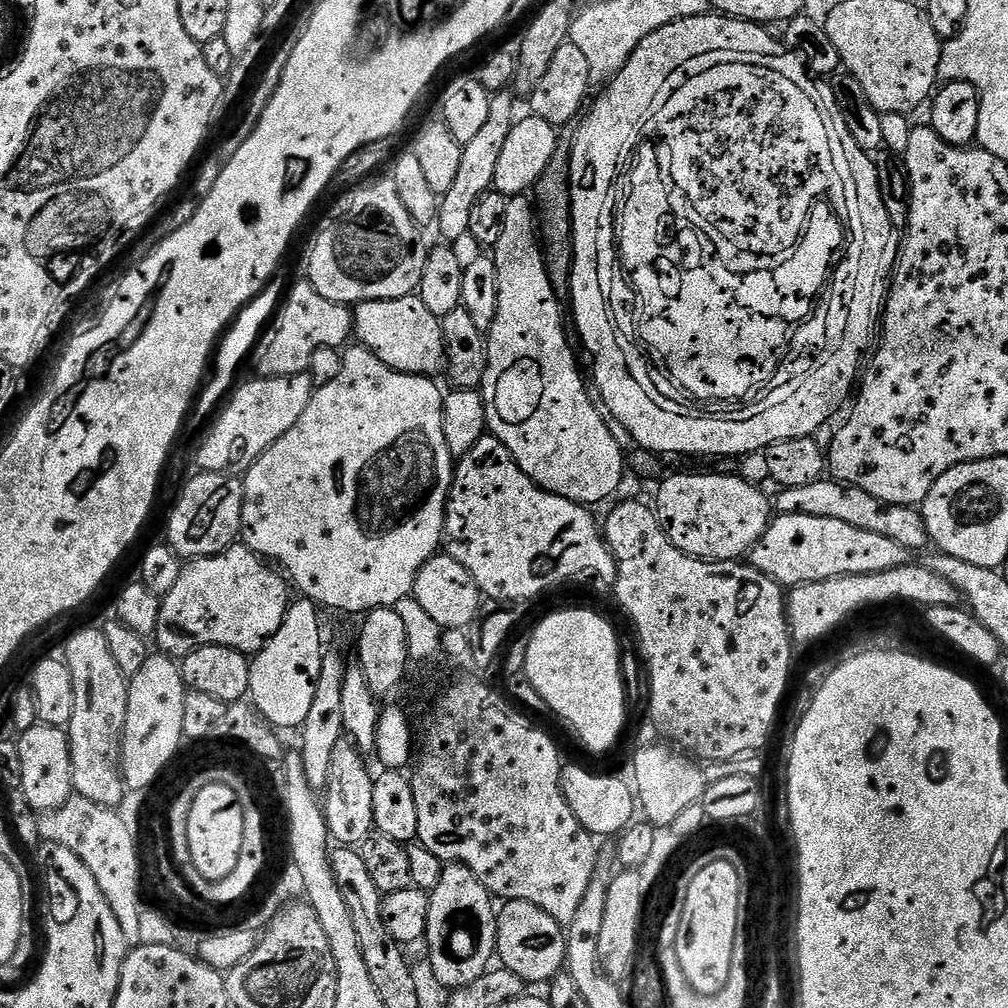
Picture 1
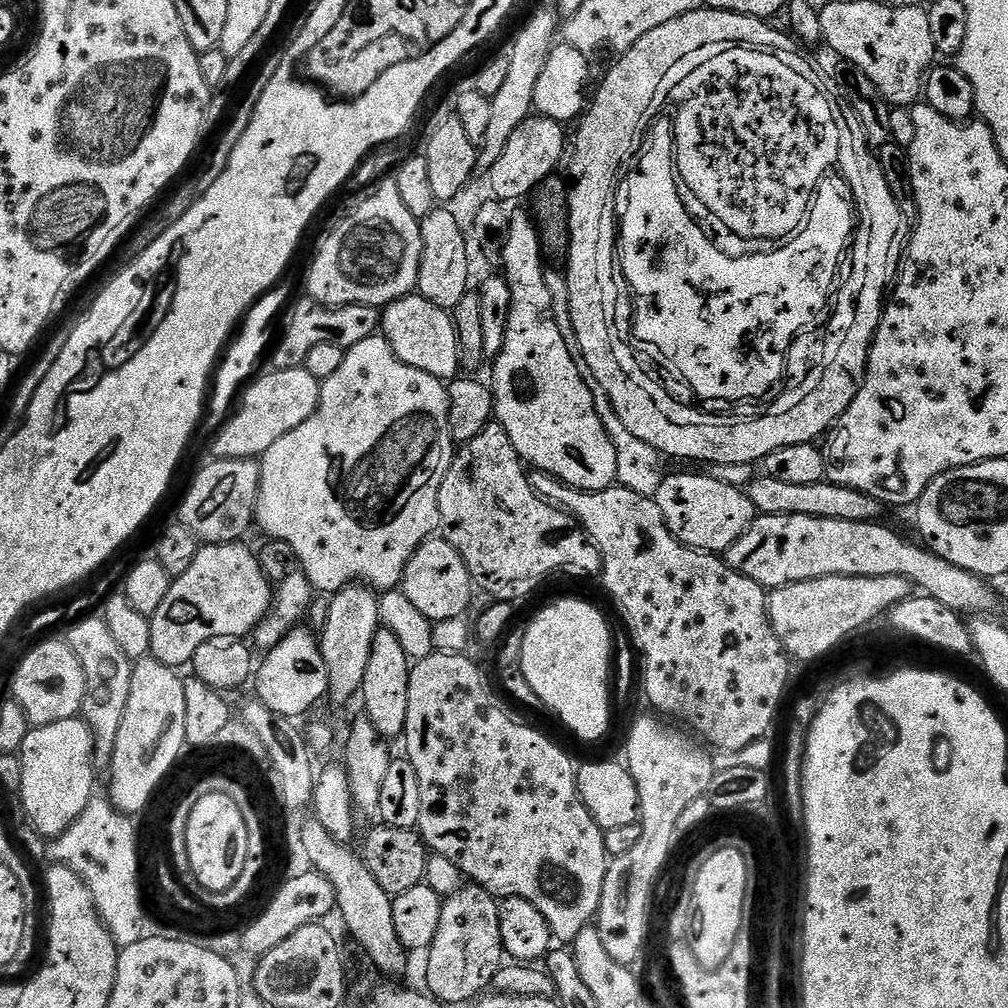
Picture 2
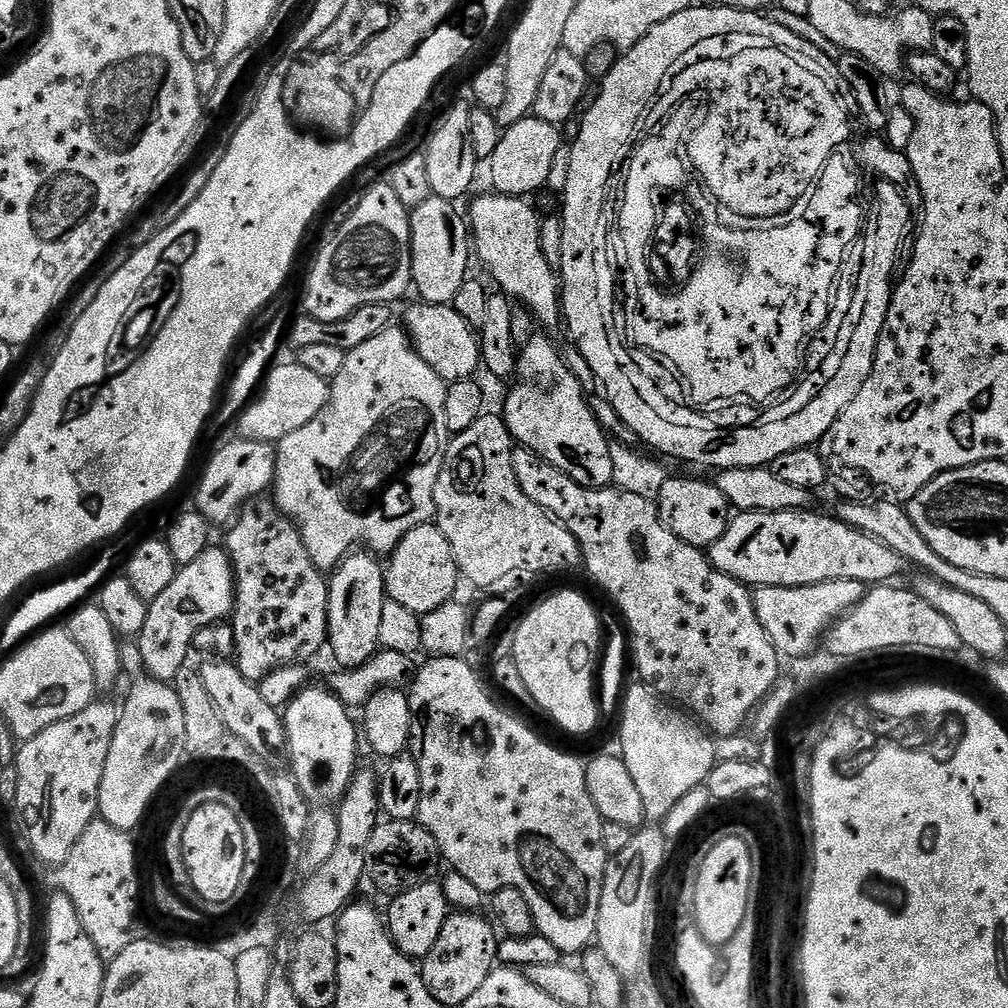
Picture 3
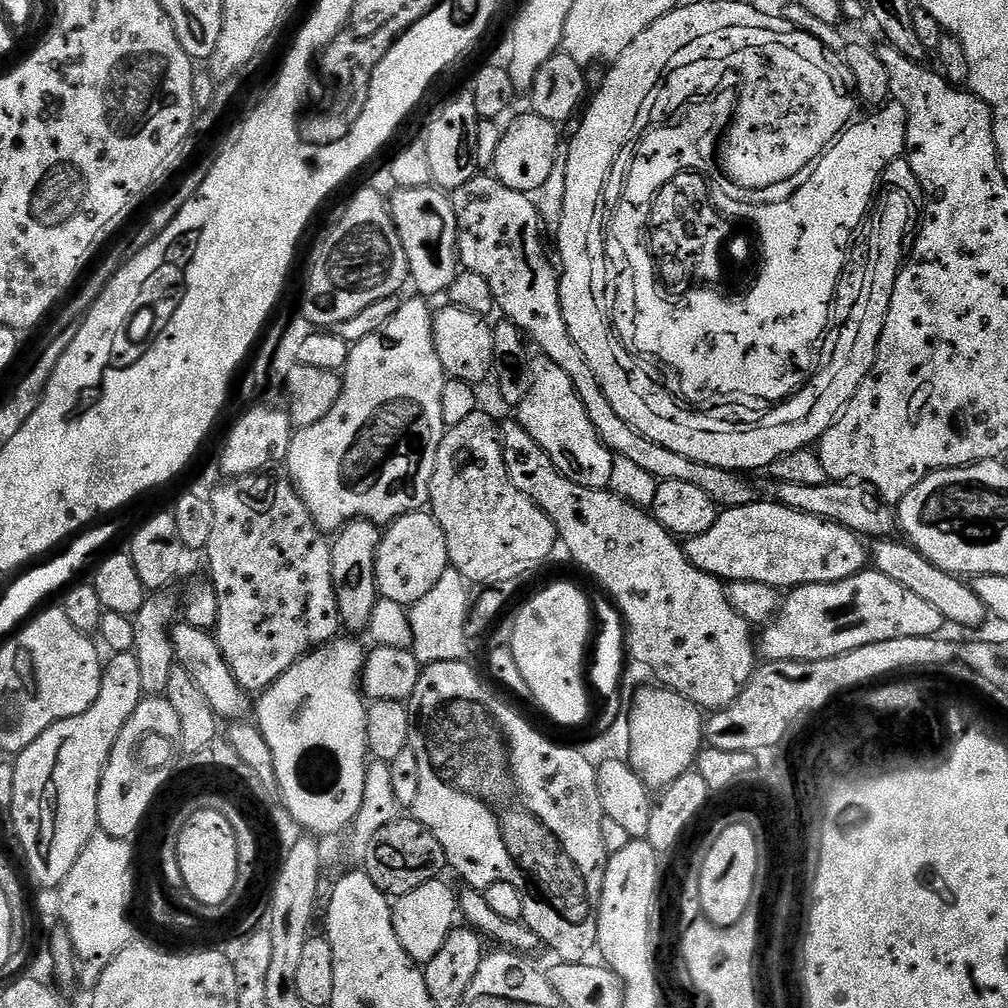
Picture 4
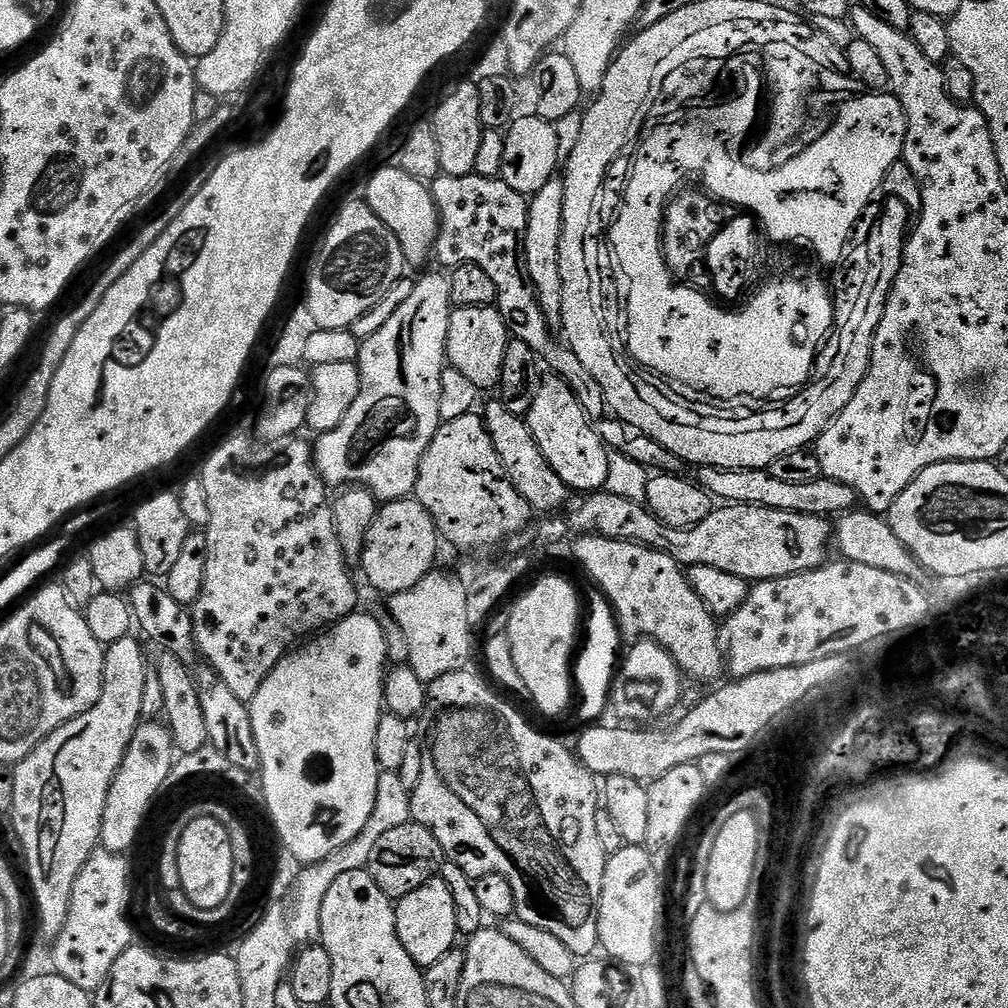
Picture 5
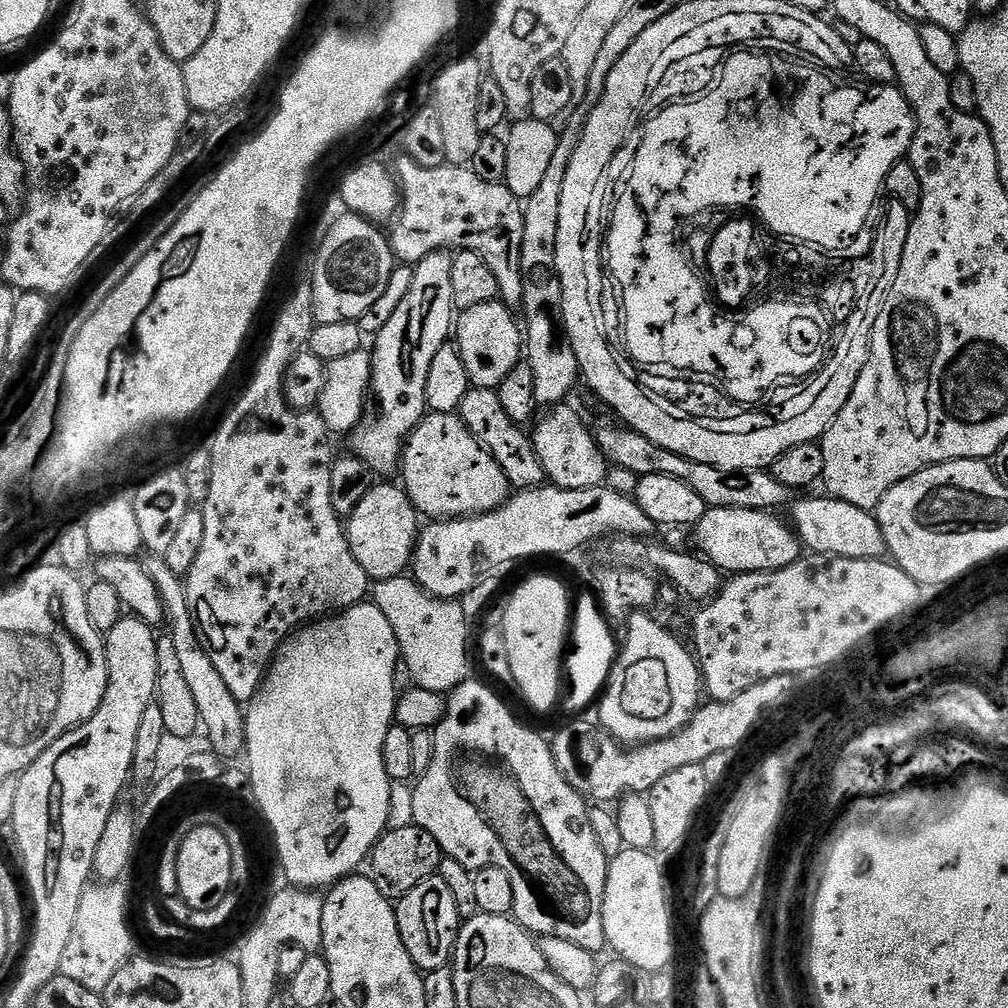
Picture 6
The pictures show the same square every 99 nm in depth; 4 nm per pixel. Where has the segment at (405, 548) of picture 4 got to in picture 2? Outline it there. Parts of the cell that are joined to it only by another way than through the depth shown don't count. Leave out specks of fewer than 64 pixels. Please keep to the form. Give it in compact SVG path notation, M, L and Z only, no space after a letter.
M443 538L427 540L410 558L404 576L400 579L399 591L410 598L411 604L426 618L433 622L446 618L458 618L467 613L468 603L474 593L474 581L468 573L466 562L462 562L462 554L450 546L450 542Z

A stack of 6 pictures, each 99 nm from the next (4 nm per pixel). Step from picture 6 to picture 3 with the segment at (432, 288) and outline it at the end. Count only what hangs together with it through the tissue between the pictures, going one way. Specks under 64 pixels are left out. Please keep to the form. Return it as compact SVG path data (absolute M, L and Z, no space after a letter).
M390 326L382 330L382 334L374 334L362 342L362 346L354 346L346 352L346 363L342 371L330 382L328 401L322 410L302 430L294 430L294 434L286 434L286 438L278 441L276 450L276 479L274 481L274 499L284 515L289 516L300 531L306 550L316 566L321 570L335 569L336 565L353 550L364 549L373 554L391 554L402 542L402 538L418 526L429 523L436 515L434 506L434 486L438 482L438 474L442 470L444 451L448 449L450 433L446 426L446 394L448 384L416 352L416 348L408 339L407 331L400 326Z

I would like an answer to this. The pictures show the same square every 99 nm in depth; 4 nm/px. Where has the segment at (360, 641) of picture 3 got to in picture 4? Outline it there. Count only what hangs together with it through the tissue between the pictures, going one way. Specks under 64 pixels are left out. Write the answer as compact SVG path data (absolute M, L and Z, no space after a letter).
M352 520L335 533L331 541L334 594L338 598L340 622L349 633L360 634L368 627L378 599L376 590L376 548L380 545L381 525L369 520Z

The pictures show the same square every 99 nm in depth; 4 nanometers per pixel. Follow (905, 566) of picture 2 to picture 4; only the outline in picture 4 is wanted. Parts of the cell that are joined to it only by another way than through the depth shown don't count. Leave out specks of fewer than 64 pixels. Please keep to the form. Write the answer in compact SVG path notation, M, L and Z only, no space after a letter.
M779 502L771 503L723 509L710 530L683 541L689 562L724 582L749 580L777 590L804 584L836 584L869 567L869 549L856 533L829 520L785 508Z

